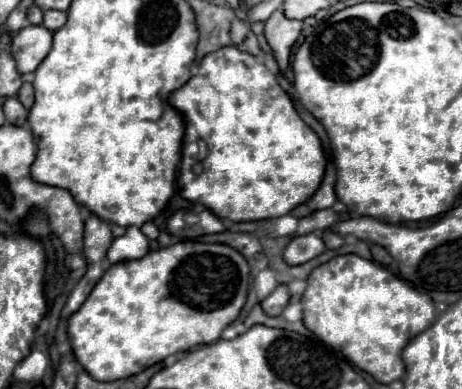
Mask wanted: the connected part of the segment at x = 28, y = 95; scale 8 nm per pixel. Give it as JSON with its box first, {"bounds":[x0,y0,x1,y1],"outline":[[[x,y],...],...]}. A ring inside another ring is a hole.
{"bounds":[18,82,34,110],"outline":[[[24,82],[24,84],[22,84],[22,88],[20,88],[20,92],[18,92],[18,100],[20,100],[28,110],[32,108],[32,104],[34,104],[34,88],[32,88],[30,82]]]}

